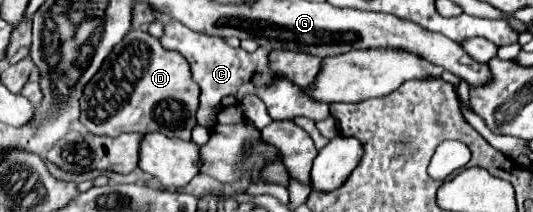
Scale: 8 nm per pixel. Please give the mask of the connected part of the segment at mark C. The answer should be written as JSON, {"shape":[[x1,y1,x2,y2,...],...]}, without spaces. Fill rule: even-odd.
{"shape":[[171,20,165,26,165,36,161,38,161,44,167,50,177,50,191,66,193,80,201,88,201,104,197,110,197,122,205,128,211,128,215,124,215,116,221,108,237,104,245,94,257,94,273,120,293,120,297,116,307,116,317,122,330,116,329,105,313,102,301,88,297,88,291,80,277,76,269,68,267,50,259,48,253,54,245,52,243,48,231,48,225,38,215,38,209,34,199,34,189,28,185,28,181,22]]}

